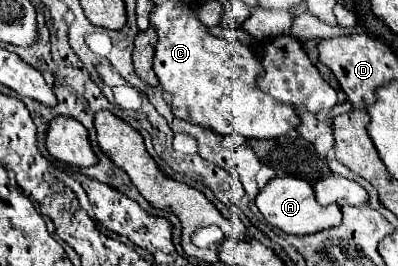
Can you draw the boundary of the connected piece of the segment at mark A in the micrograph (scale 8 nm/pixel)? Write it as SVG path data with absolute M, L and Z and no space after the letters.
M275 177L271 179L257 195L255 205L263 213L265 221L275 225L277 229L289 233L289 235L309 235L323 229L339 227L341 223L341 209L337 205L321 207L315 199L315 191L309 183L295 177Z

